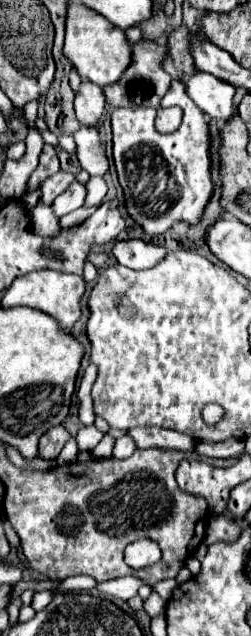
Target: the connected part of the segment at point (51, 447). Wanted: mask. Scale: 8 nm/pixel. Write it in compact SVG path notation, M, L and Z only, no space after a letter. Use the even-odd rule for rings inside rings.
M56 426L52 430L48 430L42 438L40 438L40 446L38 446L38 456L44 460L56 460L58 454L62 452L64 444L68 442L70 434L64 426Z

